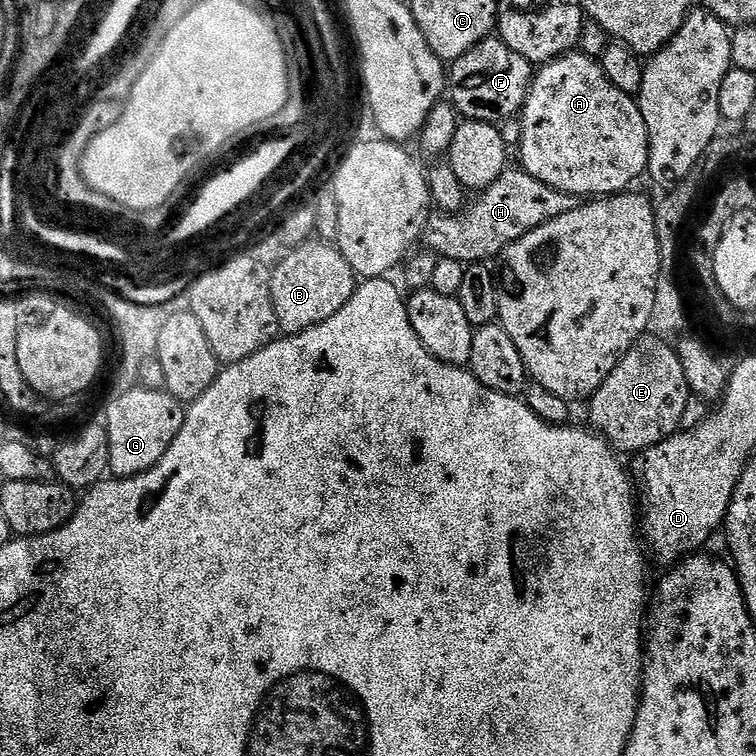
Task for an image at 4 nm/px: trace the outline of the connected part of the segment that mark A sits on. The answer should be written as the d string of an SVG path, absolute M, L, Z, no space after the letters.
M573 50L567 56L557 56L554 60L549 60L533 75L532 86L528 90L528 97L524 103L522 111L519 113L520 120L520 160L522 168L540 179L544 183L548 183L551 187L556 187L560 191L568 192L570 195L576 195L581 198L607 198L615 196L619 193L629 191L633 187L632 184L641 175L642 177L648 170L648 131L646 130L646 122L642 118L642 110L639 103L629 93L618 90L618 86L614 86L614 82L610 82L610 78L604 72L604 65L599 59L591 56L585 56L579 50Z

